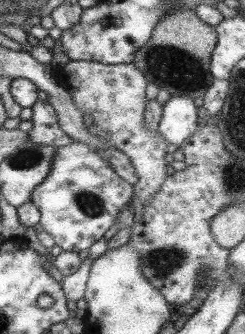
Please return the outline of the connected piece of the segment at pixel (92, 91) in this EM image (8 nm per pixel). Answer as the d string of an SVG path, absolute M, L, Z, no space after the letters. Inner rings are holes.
M69 61L62 67L59 83L70 93L72 103L81 115L92 117L92 123L108 135L112 146L130 159L138 177L133 185L133 193L140 202L146 202L158 191L167 176L164 149L168 142L157 129L144 131L142 115L147 102L144 98L147 83L142 72L132 63L104 65L96 61Z

